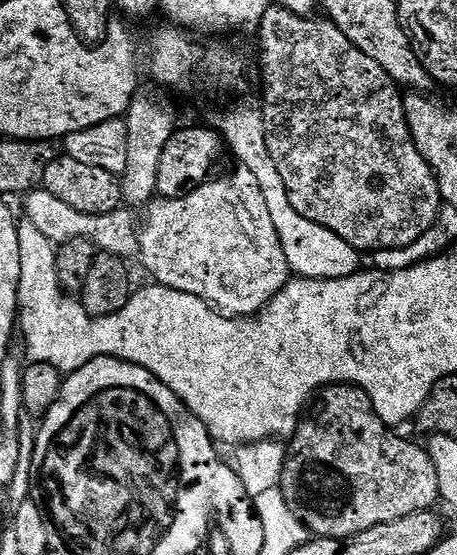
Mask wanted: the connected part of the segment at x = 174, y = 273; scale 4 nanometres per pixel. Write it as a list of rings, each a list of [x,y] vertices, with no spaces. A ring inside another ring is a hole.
[[[238,168],[231,178],[216,178],[207,180],[204,185],[183,198],[158,198],[149,203],[144,210],[146,215],[139,222],[134,215],[137,213],[130,208],[119,208],[107,214],[76,212],[76,208],[56,200],[52,192],[41,188],[31,190],[25,195],[24,218],[25,221],[36,224],[36,228],[40,228],[40,232],[44,232],[44,236],[48,236],[48,240],[55,244],[86,238],[101,253],[115,254],[123,260],[130,260],[138,250],[143,268],[154,277],[151,279],[157,285],[196,296],[227,316],[249,318],[261,314],[287,282],[291,281],[290,265],[284,256],[280,236],[276,236],[272,216],[268,216],[264,196],[260,196],[256,176],[252,176],[252,172],[244,168]]]

